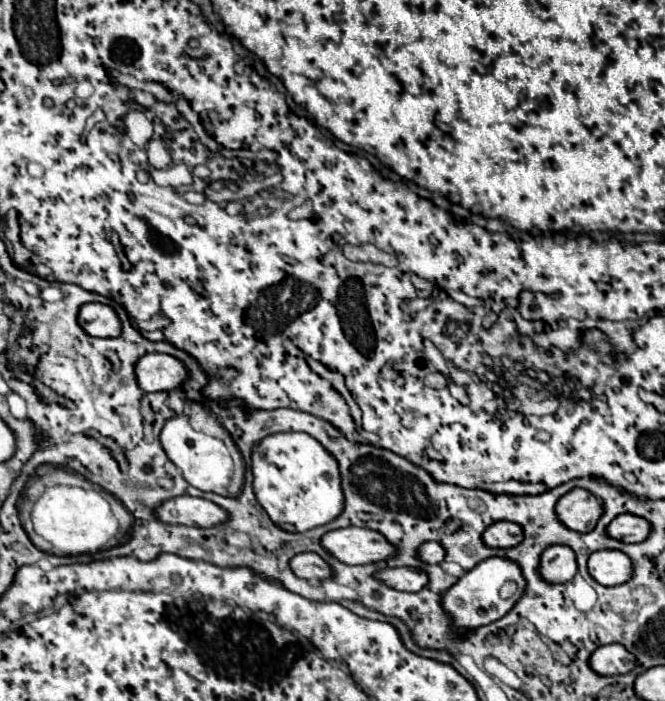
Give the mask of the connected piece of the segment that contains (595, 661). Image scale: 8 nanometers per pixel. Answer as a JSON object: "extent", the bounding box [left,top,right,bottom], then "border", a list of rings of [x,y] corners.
{"extent":[591,644,637,676],"border":[[[607,644],[599,646],[591,656],[591,668],[597,674],[603,676],[615,676],[615,674],[627,674],[631,672],[637,662],[635,656],[623,646],[623,644]]]}

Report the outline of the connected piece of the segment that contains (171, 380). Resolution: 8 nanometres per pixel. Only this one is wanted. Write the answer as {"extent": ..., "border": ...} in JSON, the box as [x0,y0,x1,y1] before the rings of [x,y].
{"extent":[135,354,187,392],"border":[[[145,354],[137,362],[135,372],[145,392],[171,392],[187,382],[187,366],[171,354]]]}

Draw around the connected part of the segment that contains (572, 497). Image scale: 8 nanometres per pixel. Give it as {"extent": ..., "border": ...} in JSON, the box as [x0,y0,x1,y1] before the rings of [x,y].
{"extent":[555,488,603,532],"border":[[[575,488],[557,502],[555,512],[567,528],[577,532],[591,532],[603,516],[603,504],[589,490]]]}

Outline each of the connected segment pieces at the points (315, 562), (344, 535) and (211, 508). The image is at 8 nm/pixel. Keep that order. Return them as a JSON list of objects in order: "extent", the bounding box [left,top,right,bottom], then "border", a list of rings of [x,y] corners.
[{"extent":[291,552,333,580],"border":[[[303,552],[291,558],[291,570],[305,580],[327,580],[333,576],[331,566],[315,552]]]},{"extent":[321,526,399,564],"border":[[[357,526],[327,532],[321,538],[321,544],[345,564],[373,564],[395,558],[399,552],[391,542],[387,542],[387,538],[383,538],[383,534]]]},{"extent":[157,496,227,528],"border":[[[177,496],[163,502],[163,506],[157,510],[157,518],[167,524],[211,528],[227,522],[227,510],[205,498]]]}]

